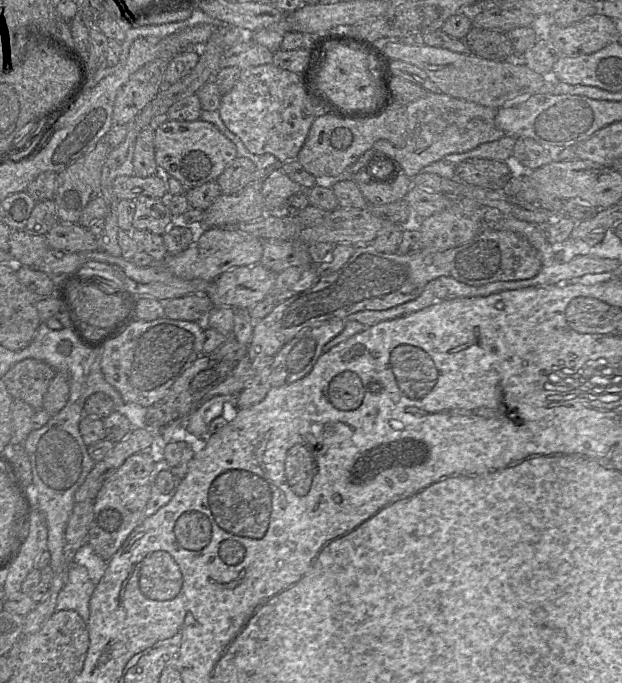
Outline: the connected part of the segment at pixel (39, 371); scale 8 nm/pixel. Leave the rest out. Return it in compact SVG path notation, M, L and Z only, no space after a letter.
M26 358L14 364L3 376L6 388L13 399L20 399L33 409L43 407L48 385L56 371L47 363Z

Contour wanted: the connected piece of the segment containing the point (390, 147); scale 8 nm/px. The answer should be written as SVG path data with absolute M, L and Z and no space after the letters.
M429 92L424 97L408 104L406 111L408 125L405 146L398 148L387 140L379 140L348 169L345 176L353 179L353 175L357 174L366 163L369 163L374 155L379 155L384 158L374 162L376 165L367 166L368 170L376 170L374 168L386 166L390 162L396 161L400 163L400 166L397 169L395 164L394 170L402 170L409 178L413 179L426 166L447 155L464 153L481 144L493 142L505 136L505 132L495 124L497 109L453 98L443 93Z

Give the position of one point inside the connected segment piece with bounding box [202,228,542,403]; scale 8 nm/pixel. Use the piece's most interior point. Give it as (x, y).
(370, 280)

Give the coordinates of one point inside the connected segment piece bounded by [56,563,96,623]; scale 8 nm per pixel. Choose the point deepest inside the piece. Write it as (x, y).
(75, 595)

